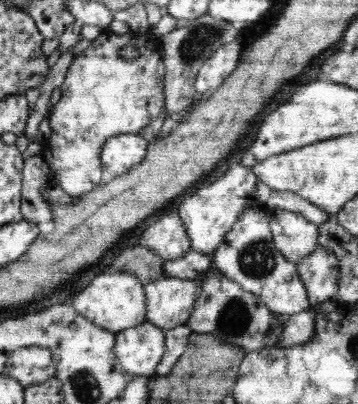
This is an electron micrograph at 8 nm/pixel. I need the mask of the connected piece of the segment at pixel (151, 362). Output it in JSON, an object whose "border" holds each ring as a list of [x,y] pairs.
{"border":[[[145,322],[116,333],[115,355],[129,376],[156,376],[156,366],[167,352],[164,331]]]}

